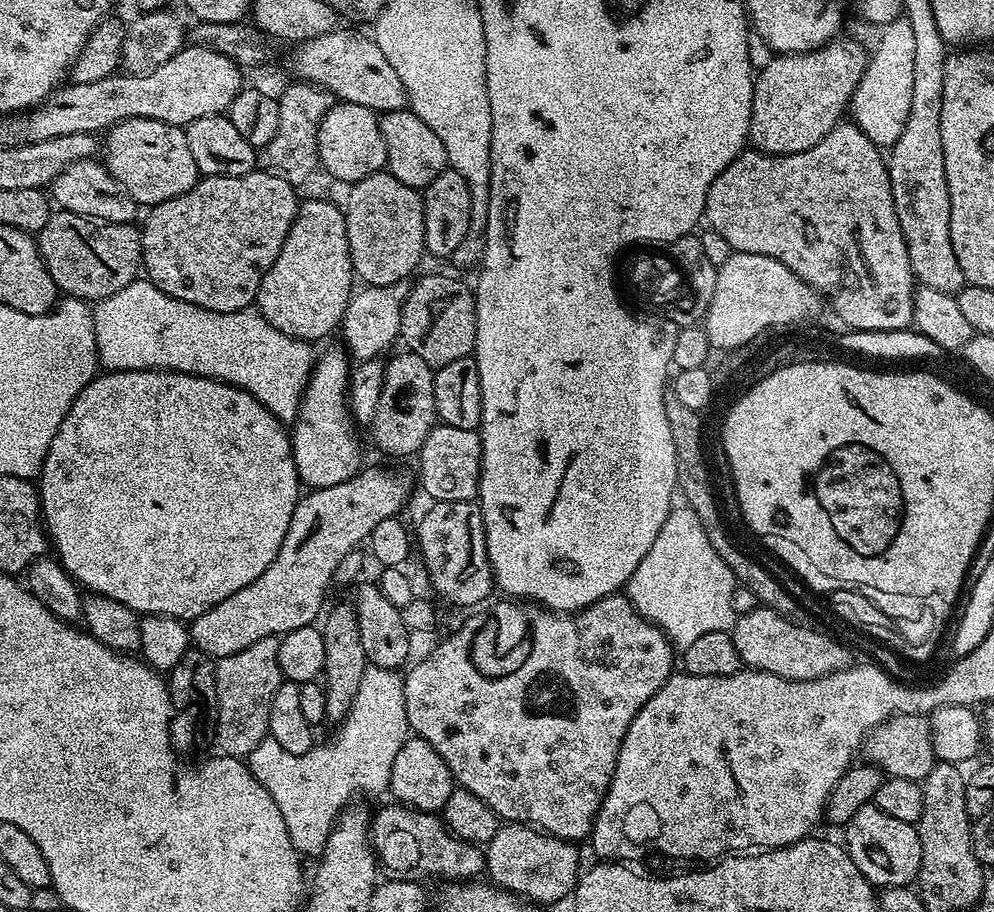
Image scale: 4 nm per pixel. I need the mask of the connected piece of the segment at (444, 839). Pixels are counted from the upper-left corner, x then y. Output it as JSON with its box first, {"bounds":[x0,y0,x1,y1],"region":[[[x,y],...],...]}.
{"bounds":[372,802,485,882],"region":[[[388,802],[388,805],[372,816],[372,847],[376,859],[382,865],[385,873],[395,874],[400,878],[413,875],[415,868],[421,868],[428,876],[441,876],[444,882],[472,882],[485,875],[484,848],[478,844],[471,844],[459,840],[454,833],[449,832],[447,824],[435,812],[419,812],[416,808],[409,808],[399,802]]]}

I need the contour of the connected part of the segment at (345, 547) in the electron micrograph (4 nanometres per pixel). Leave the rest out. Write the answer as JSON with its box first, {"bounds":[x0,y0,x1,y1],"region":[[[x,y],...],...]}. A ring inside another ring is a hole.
{"bounds":[190,466,408,658],"region":[[[368,466],[361,467],[346,482],[338,482],[338,486],[305,491],[290,518],[290,530],[286,530],[286,538],[282,538],[282,546],[268,569],[257,580],[250,582],[250,586],[242,586],[242,590],[230,594],[230,598],[218,602],[191,621],[190,640],[195,651],[213,658],[229,656],[238,654],[238,650],[246,646],[254,646],[254,642],[262,642],[262,638],[279,638],[307,624],[315,625],[321,615],[320,607],[324,604],[324,591],[333,587],[332,575],[338,564],[346,554],[359,549],[367,541],[378,522],[386,522],[386,518],[391,516],[399,517],[407,500],[408,492],[394,473]]]}

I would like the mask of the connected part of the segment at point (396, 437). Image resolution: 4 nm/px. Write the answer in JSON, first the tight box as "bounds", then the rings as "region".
{"bounds":[370,350,436,456],"region":[[[407,350],[400,353],[384,366],[384,385],[378,398],[376,413],[370,425],[372,440],[388,456],[412,456],[420,451],[426,434],[436,427],[436,407],[434,406],[434,369],[418,354]]]}

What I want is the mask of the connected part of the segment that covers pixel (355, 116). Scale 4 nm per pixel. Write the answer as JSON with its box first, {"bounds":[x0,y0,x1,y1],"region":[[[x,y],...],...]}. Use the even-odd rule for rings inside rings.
{"bounds":[318,102,388,186],"region":[[[347,102],[333,103],[332,108],[322,118],[318,126],[318,148],[320,168],[328,171],[344,186],[358,183],[375,172],[385,171],[388,155],[386,154],[386,138],[382,138],[380,116],[366,106]]]}

